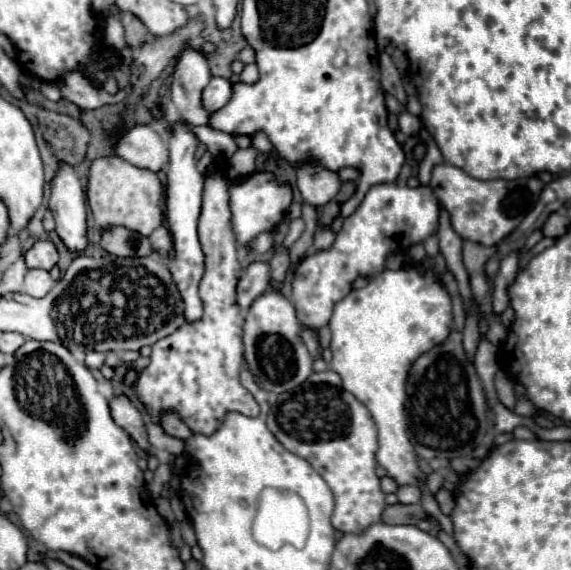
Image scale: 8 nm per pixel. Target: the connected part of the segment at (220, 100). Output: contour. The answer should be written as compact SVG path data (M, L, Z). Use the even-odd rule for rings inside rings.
M211 77L209 85L203 91L203 105L205 109L209 109L211 113L215 113L217 109L221 109L223 105L229 103L233 95L233 87L229 83L229 79L223 77Z

